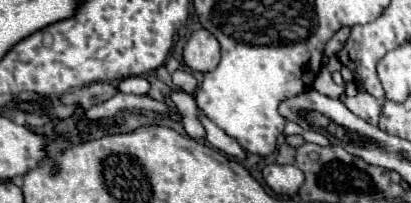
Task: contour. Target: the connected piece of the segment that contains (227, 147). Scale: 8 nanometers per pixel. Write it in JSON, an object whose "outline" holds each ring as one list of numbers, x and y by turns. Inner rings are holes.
{"outline":[[201,116,201,122,203,122,203,126,205,126,205,132,207,132,207,140,215,146,215,148,219,148,219,150,223,150,225,154,229,154,229,156,233,156,233,158,239,158,239,160,243,160,245,158,245,152,243,152,243,148,231,138,231,136,227,136,221,128,217,128,207,116]]}

